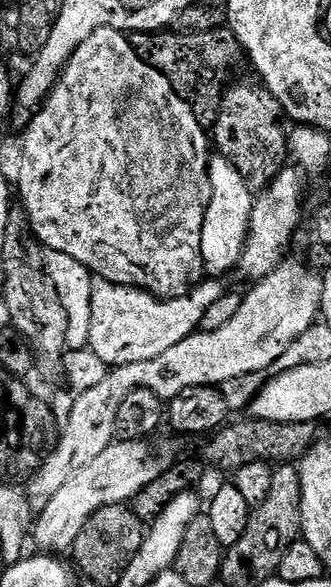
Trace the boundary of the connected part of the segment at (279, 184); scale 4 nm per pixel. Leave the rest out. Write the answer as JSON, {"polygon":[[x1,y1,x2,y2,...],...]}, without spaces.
{"polygon":[[293,169,280,171,253,200,253,212,249,217,249,235,245,238,245,252,241,255,240,274,250,275,253,281,267,277,283,260,281,250,289,243,289,234,297,227,297,206,301,203,301,183,297,180,298,172]]}

